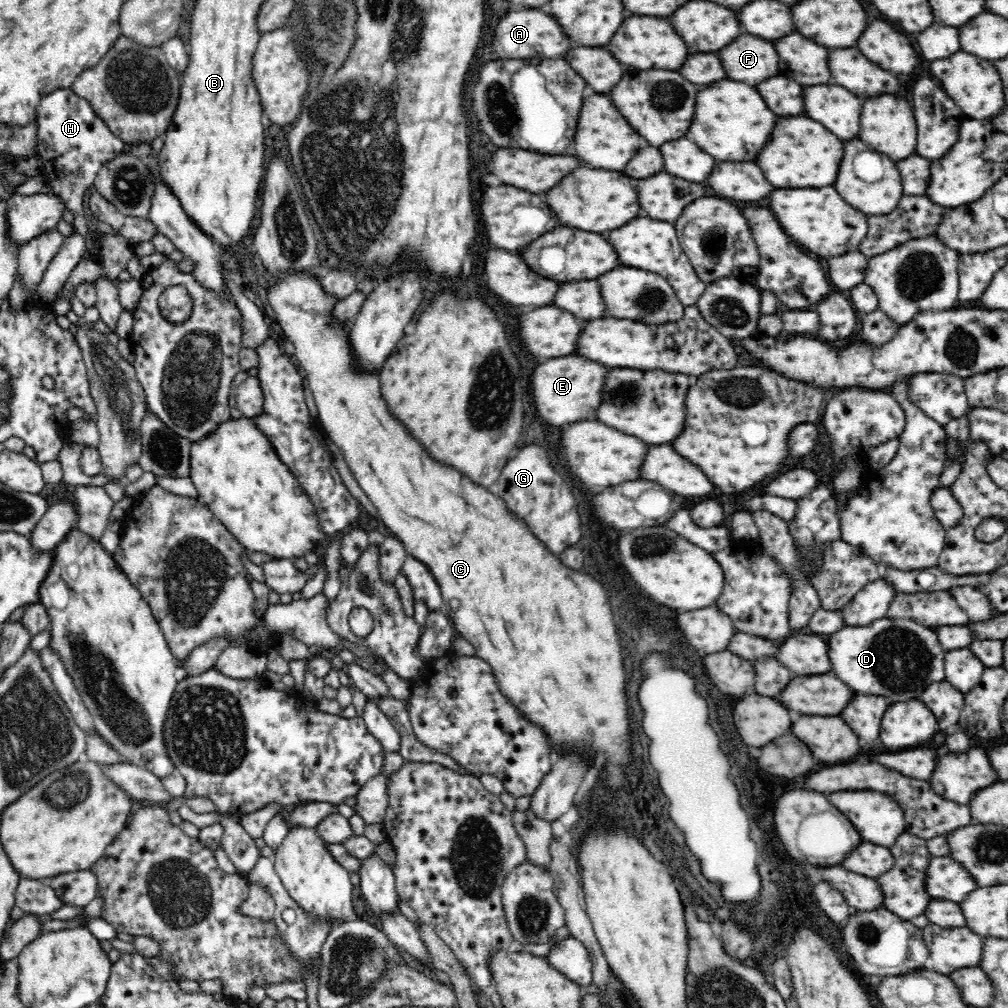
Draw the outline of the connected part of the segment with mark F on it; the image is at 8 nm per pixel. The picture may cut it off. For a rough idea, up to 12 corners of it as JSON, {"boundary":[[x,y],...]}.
{"boundary":[[752,34],[722,48],[728,78],[752,86],[778,72],[774,46]]}

